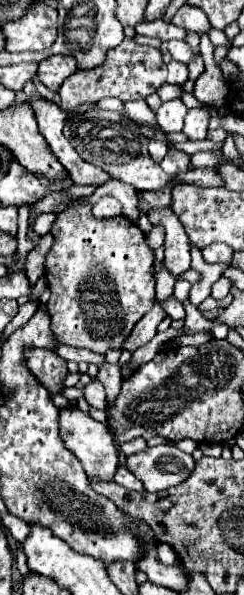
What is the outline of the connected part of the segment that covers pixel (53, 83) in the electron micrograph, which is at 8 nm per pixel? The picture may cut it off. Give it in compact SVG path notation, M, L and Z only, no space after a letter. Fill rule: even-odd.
M52 55L38 67L38 79L50 89L58 91L66 77L76 73L76 59L70 55Z

